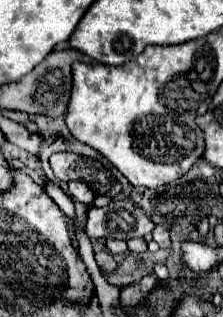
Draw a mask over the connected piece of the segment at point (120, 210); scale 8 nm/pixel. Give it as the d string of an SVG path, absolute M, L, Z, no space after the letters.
M113 199L103 209L89 209L85 233L89 239L121 239L145 237L155 225L151 219L127 199Z

